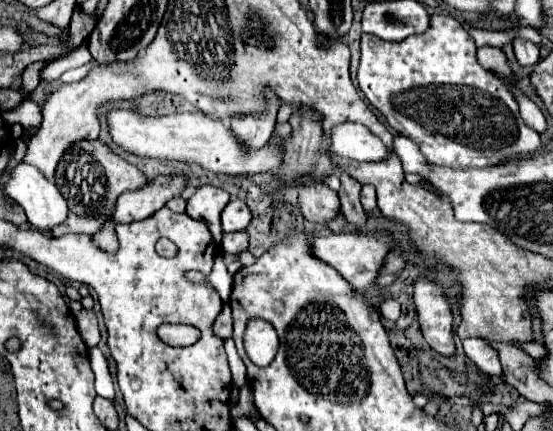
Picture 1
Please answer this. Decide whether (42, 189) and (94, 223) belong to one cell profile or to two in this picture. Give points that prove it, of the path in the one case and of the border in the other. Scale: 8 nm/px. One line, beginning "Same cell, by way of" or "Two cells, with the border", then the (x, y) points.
Two cells, with the border (51, 233), (53, 229), (56, 229), (56, 226), (61, 226), (68, 219), (69, 213)

